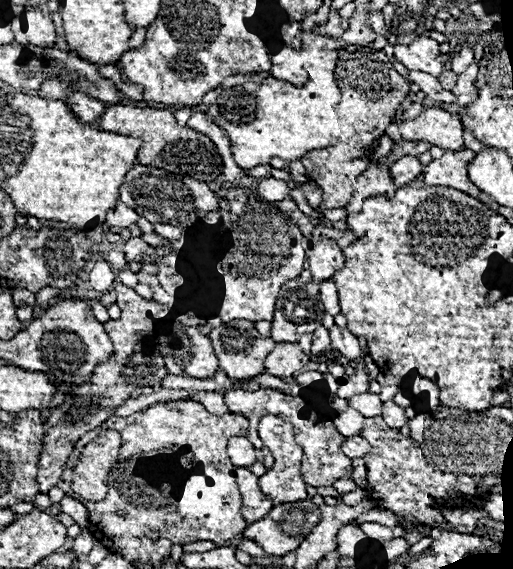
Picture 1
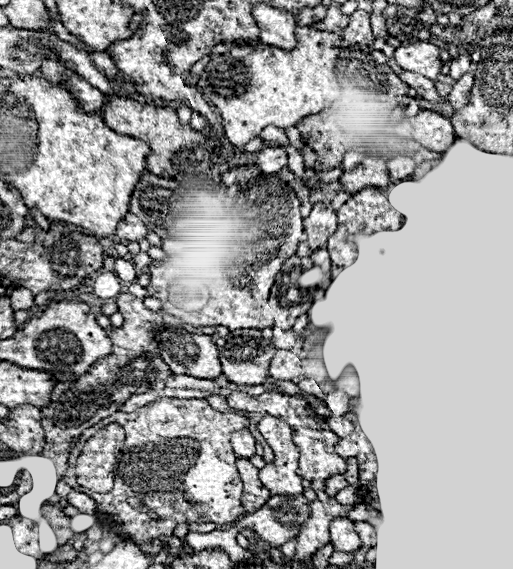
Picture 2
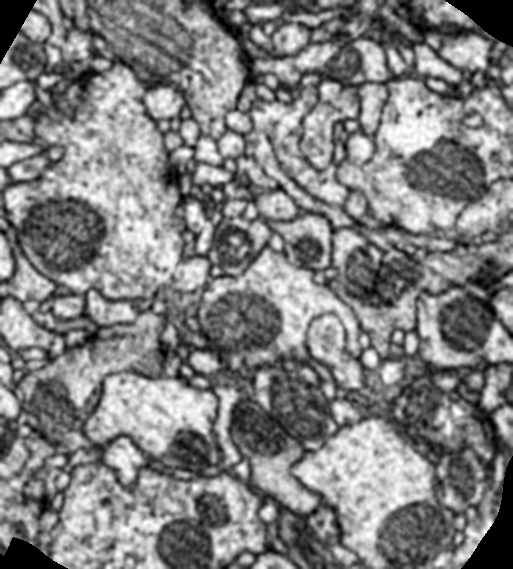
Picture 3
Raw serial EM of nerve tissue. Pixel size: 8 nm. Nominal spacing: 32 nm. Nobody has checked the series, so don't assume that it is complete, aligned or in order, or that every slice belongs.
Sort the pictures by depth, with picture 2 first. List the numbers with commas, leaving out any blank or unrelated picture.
2, 1, 3

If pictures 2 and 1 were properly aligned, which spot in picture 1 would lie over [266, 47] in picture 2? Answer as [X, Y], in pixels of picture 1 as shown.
[277, 79]

